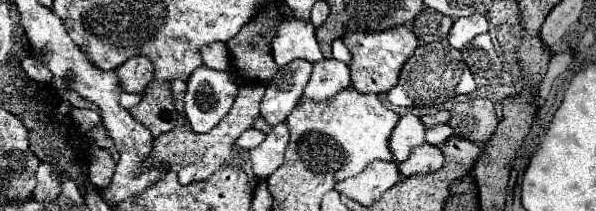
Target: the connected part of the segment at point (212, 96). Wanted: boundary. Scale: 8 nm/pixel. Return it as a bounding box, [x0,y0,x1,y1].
[185,67,237,131]

